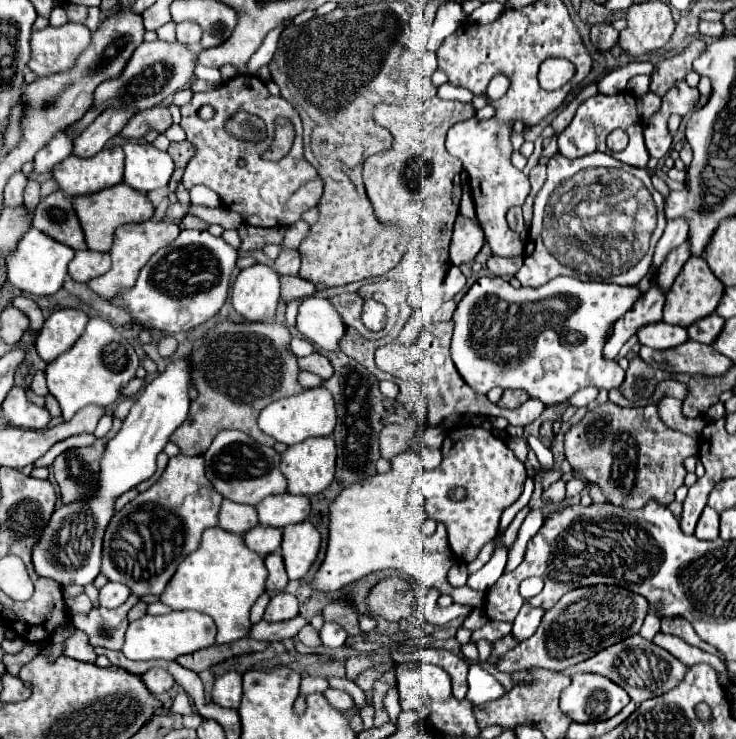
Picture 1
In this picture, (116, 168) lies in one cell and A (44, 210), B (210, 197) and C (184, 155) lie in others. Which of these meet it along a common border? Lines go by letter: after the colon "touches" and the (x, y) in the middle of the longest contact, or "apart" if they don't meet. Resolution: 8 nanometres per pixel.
A: touches (64, 193)
B: apart
C: apart

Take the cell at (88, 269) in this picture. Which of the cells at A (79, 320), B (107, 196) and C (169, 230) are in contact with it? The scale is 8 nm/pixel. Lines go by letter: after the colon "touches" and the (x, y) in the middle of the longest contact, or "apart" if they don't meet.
A: apart
B: touches (96, 250)
C: touches (107, 271)

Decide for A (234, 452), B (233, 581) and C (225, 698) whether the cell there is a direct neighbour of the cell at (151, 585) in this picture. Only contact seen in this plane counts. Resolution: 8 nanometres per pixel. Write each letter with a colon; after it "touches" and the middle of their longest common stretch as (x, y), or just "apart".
A: touches (209, 479)
B: touches (186, 556)
C: apart

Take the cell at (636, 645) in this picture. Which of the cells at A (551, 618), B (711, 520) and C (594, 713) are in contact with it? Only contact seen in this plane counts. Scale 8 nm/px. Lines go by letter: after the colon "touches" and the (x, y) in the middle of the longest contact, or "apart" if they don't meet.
A: touches (599, 651)
B: apart
C: touches (608, 679)

